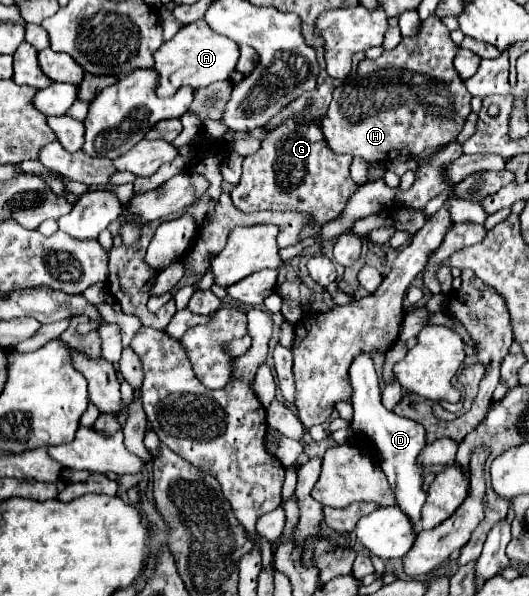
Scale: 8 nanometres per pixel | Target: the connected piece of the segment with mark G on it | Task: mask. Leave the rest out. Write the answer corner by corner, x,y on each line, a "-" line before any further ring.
296,113
294,117
284,119
276,129
268,131
266,137
262,139
262,147
260,147
254,155
248,155
248,157
244,159
244,163
242,163
242,179
240,179
240,183
232,189
230,195
232,195
234,205
236,205
240,211
244,211
244,213
254,213
254,211
304,211
304,213
308,213
308,215
312,215
312,225
306,225
306,227
304,227
304,239
306,239
306,237
314,237
314,235
320,233
320,229
322,229
330,219
334,219
334,217
338,217
338,215
342,213
342,209
344,209
348,197
358,189
358,187
354,185
354,181
350,179
350,163
352,163
352,157
350,157
350,155
338,155
338,153
334,153
332,149
328,149
328,145
324,143
324,133
320,131
320,123
318,123
318,121
308,119
308,117
302,115
302,113

